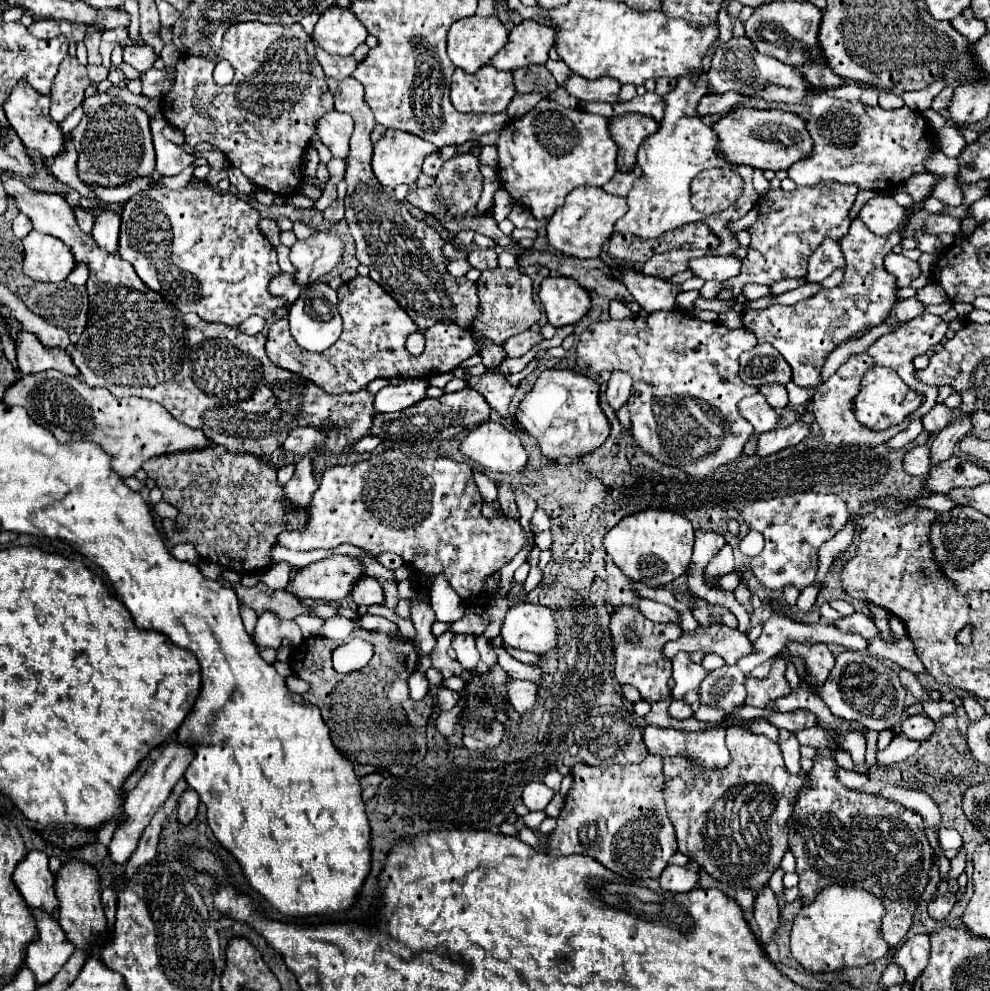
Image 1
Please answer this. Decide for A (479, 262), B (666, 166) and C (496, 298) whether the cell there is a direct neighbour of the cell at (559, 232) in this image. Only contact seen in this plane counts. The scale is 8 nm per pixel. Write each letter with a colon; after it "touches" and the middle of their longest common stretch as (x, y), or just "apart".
A: apart
B: touches (623, 214)
C: apart

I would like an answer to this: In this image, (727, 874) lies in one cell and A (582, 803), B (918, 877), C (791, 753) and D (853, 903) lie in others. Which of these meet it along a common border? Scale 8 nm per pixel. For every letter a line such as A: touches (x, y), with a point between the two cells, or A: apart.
A: touches (666, 805)
B: touches (793, 810)
C: touches (785, 764)
D: apart

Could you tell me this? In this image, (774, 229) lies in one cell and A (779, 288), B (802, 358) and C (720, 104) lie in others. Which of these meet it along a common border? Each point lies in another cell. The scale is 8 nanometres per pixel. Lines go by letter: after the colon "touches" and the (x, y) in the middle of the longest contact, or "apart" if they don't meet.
A: touches (787, 278)
B: touches (847, 231)
C: apart

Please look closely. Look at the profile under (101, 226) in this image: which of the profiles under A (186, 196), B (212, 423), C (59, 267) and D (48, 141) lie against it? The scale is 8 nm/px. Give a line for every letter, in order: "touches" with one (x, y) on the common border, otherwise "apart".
A: touches (118, 232)
B: touches (101, 246)
C: apart
D: apart

